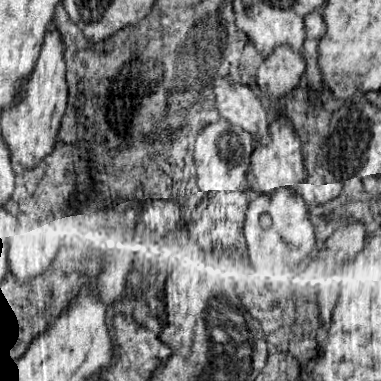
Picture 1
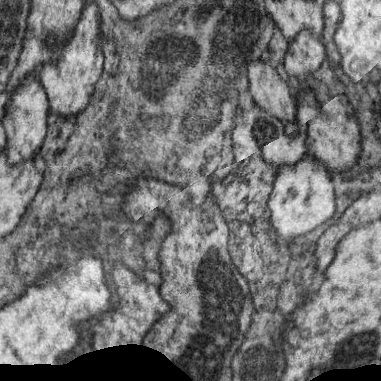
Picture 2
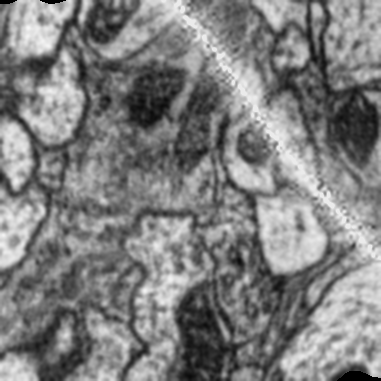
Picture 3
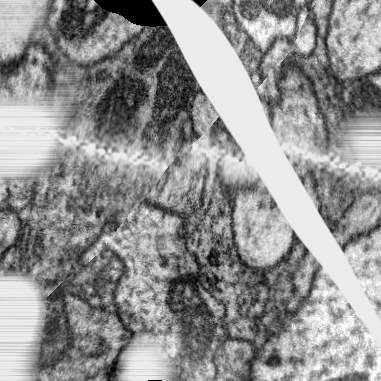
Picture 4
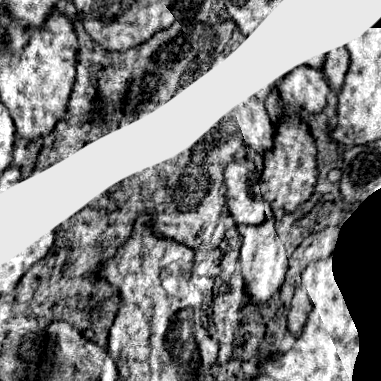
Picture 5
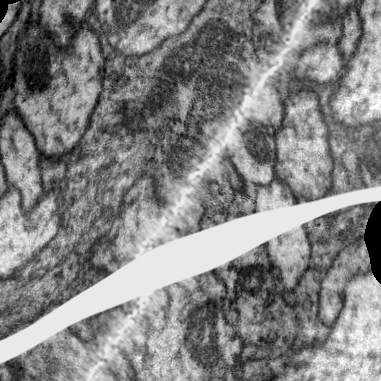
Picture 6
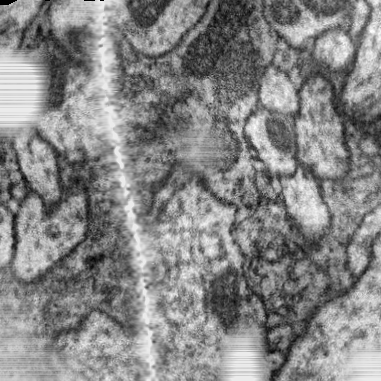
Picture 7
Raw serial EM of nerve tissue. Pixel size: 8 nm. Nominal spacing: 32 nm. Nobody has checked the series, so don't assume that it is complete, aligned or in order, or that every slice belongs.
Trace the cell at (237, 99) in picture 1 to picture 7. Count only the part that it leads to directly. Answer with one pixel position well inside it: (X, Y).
(276, 93)

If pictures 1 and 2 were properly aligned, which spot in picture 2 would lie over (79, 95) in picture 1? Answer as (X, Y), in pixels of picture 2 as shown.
(114, 64)

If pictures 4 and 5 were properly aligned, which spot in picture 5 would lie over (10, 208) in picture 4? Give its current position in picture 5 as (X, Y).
(13, 175)

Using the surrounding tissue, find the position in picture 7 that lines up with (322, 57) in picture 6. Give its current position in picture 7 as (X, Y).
(334, 47)

